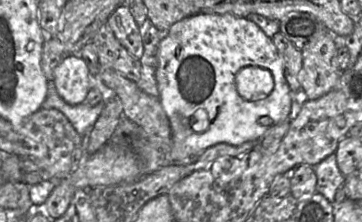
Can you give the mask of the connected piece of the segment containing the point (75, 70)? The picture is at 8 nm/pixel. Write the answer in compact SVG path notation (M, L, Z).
M79 54L65 55L54 70L53 80L59 96L70 105L81 104L93 83L88 63Z

